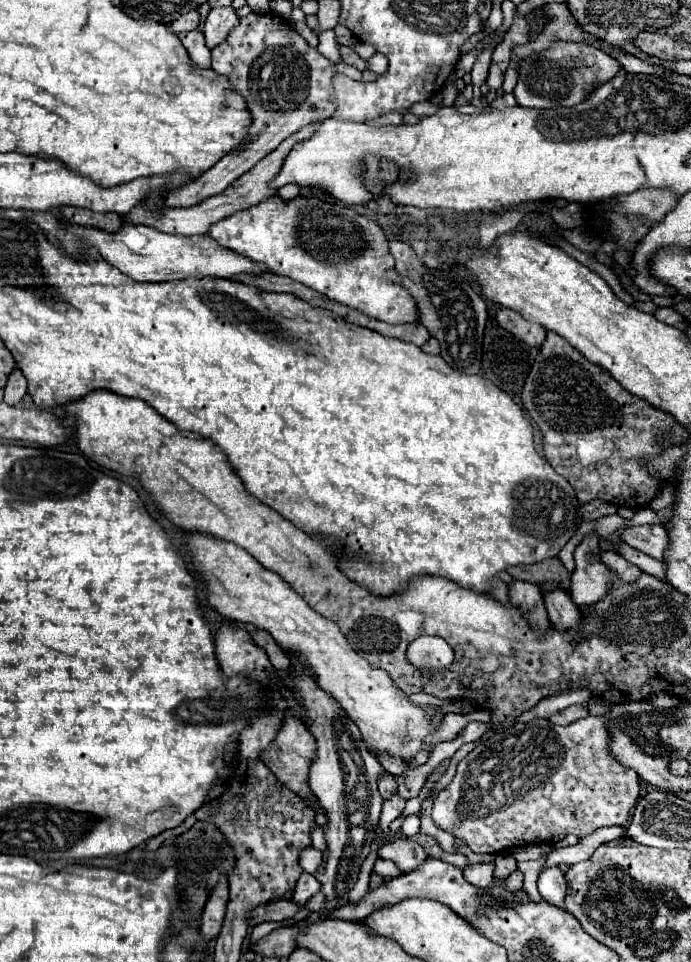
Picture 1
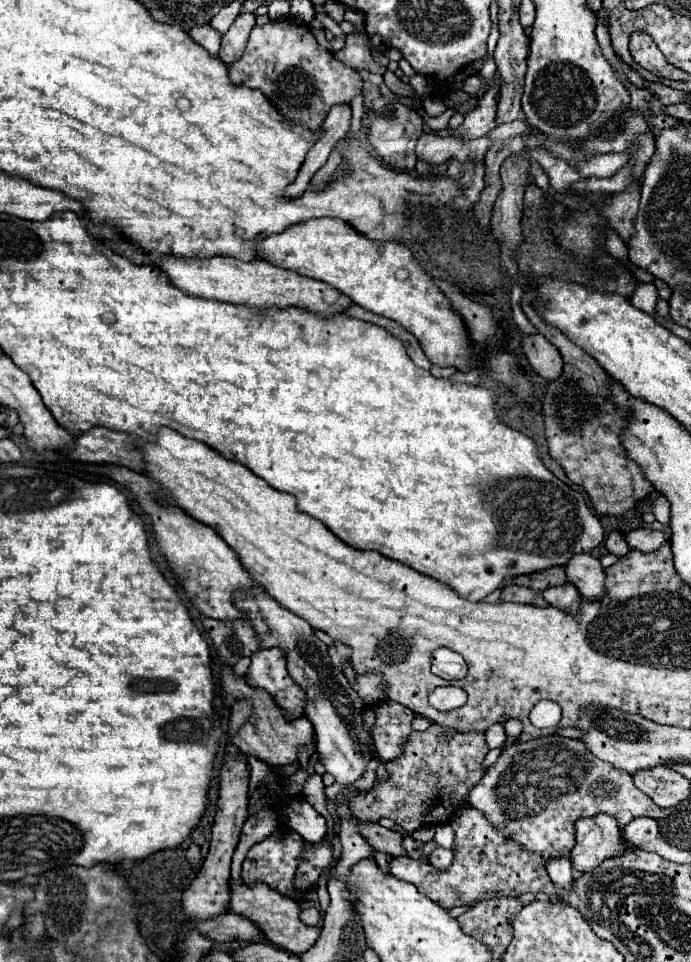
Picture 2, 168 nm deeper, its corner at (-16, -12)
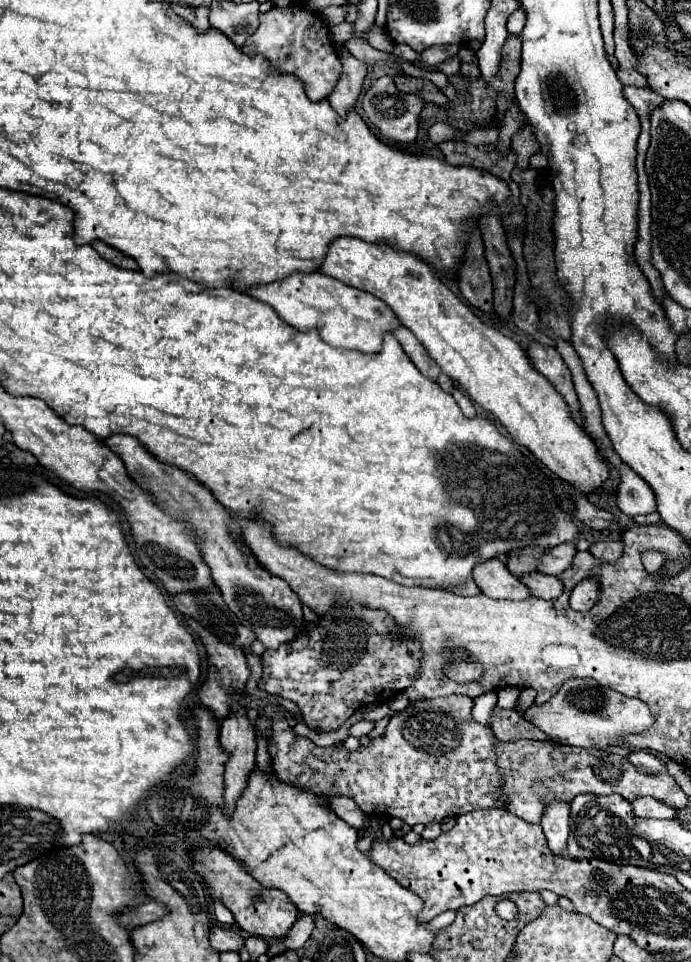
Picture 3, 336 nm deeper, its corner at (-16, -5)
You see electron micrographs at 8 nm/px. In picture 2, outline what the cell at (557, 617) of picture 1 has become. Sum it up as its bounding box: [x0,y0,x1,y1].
[542,584,580,614]

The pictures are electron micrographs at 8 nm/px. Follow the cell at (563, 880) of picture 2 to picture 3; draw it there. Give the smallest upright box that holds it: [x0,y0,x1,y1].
[540,801,570,855]

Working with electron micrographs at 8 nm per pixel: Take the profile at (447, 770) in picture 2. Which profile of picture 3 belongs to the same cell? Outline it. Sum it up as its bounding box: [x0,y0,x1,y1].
[268,695,504,825]

